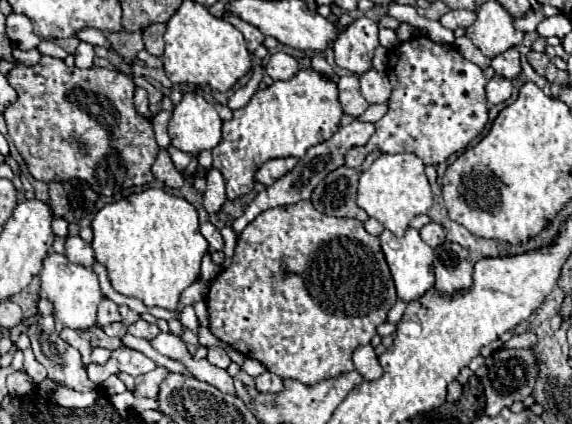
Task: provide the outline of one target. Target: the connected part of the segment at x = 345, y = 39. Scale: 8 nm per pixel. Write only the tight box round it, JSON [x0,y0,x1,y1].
[334,18,378,76]

